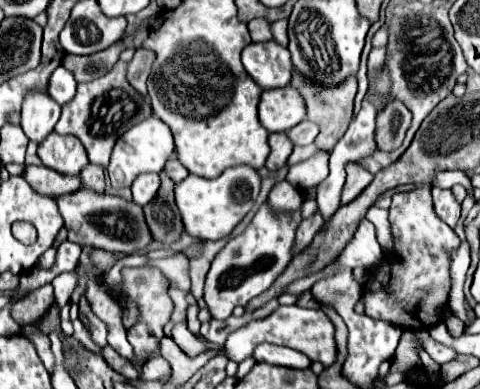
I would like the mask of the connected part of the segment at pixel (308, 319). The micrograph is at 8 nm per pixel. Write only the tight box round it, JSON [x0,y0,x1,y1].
[226,305,336,367]

